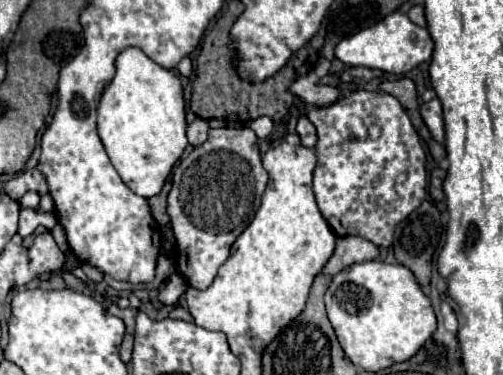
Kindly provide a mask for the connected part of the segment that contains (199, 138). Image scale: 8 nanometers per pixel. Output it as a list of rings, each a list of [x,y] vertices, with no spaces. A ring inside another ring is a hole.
[[[197,118],[193,124],[187,126],[187,140],[193,148],[201,146],[207,140],[207,132],[209,132],[209,122],[203,118]]]

